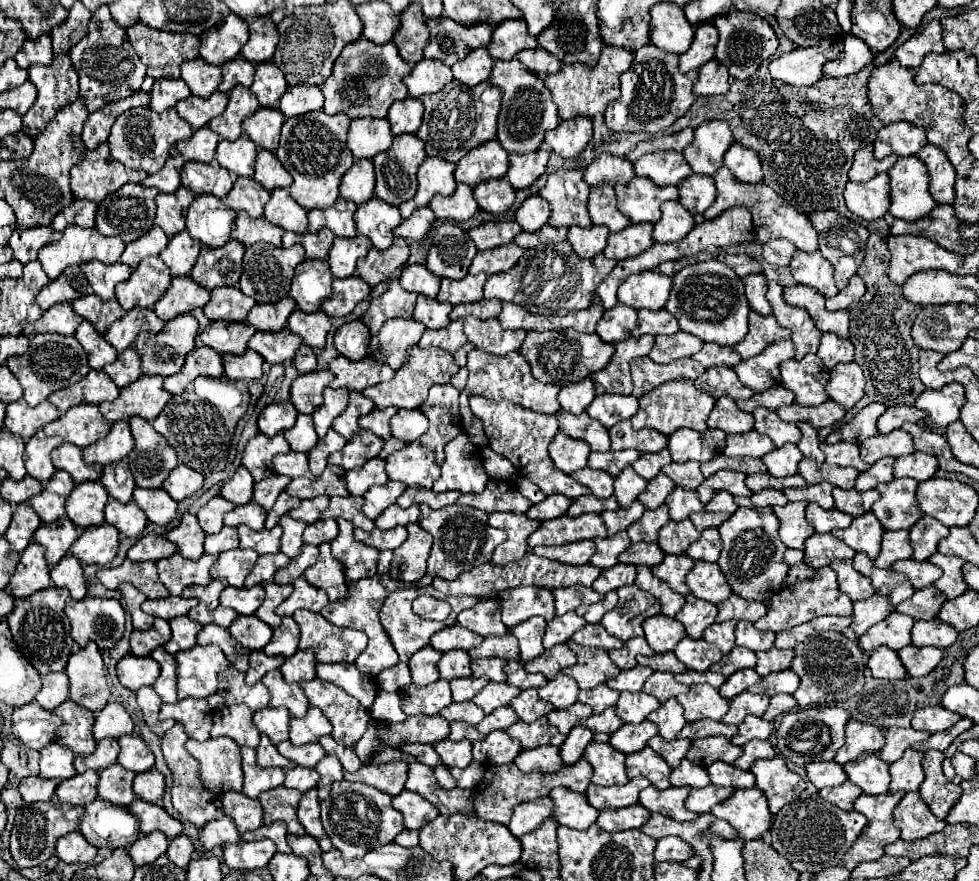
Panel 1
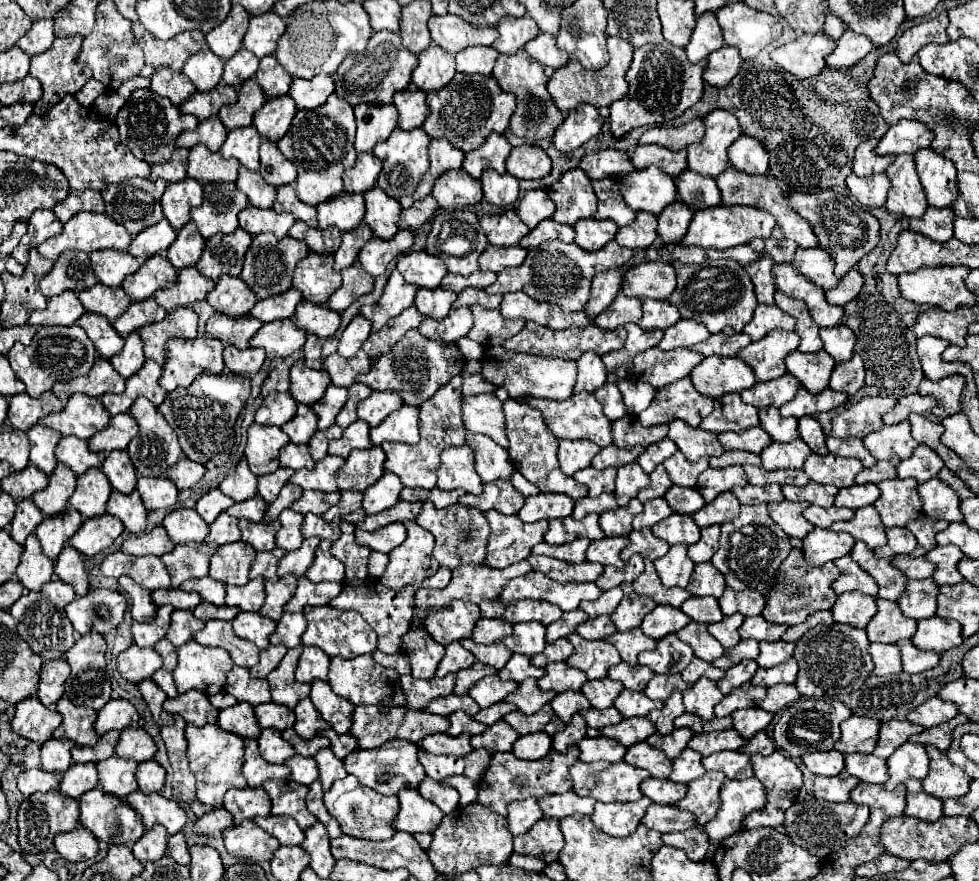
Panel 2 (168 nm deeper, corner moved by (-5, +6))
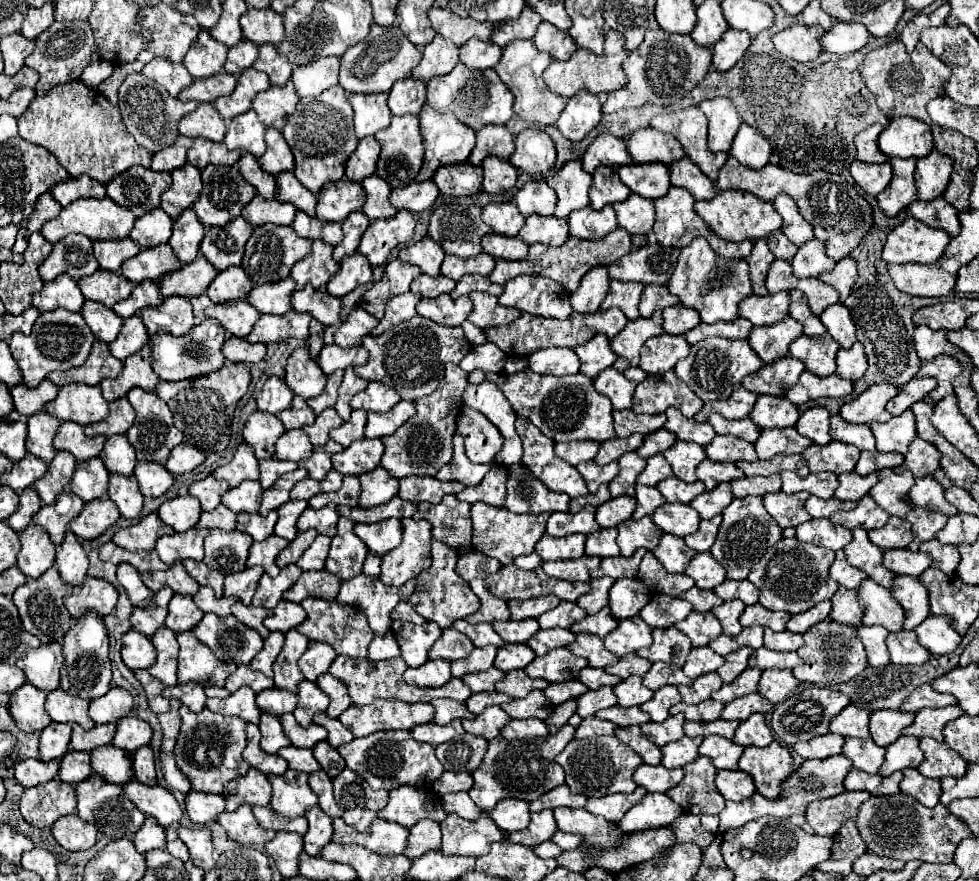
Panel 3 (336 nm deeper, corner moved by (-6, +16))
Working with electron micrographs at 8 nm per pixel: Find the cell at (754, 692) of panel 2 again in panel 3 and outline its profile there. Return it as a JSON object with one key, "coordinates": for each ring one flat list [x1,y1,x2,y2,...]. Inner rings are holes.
{"coordinates":[[747,668,741,672,741,676,737,676,731,684,723,684,721,690,713,692,711,698,719,700,719,702,731,702,739,696,745,696,745,694,751,694,751,692,757,692,757,682,759,682,759,676,761,676,761,668]]}

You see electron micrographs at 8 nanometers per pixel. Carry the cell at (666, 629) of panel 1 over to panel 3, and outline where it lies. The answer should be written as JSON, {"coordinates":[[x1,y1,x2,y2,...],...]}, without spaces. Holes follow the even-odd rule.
{"coordinates":[[653,594,651,602,639,612,639,616,651,626,651,628,665,628,673,626,675,622,683,620,691,612,691,604,687,604,681,598,665,596,665,594]]}

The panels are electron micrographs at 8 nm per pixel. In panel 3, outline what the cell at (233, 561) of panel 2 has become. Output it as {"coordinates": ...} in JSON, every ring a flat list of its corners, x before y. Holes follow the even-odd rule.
{"coordinates":[[211,530,205,538,205,558,203,562,211,570,219,570,223,574,245,570,245,560,249,554,253,540,251,536,231,530]]}

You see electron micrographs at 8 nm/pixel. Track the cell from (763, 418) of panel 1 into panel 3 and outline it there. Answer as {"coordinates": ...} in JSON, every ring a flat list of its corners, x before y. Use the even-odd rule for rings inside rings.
{"coordinates":[[761,394,757,398,757,404,751,410,749,418,763,430,765,428,785,428,785,426,797,424,799,410,785,396]]}

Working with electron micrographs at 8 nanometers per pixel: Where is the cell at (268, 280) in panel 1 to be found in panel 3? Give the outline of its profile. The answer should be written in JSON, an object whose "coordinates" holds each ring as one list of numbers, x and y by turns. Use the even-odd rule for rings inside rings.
{"coordinates":[[261,224,261,226,253,228,253,234,245,244,245,256,243,256,241,268,255,284,279,282,279,280,285,280,289,276,293,264,299,262,301,258,305,258,309,252,311,252,311,240,297,236,291,226]]}

